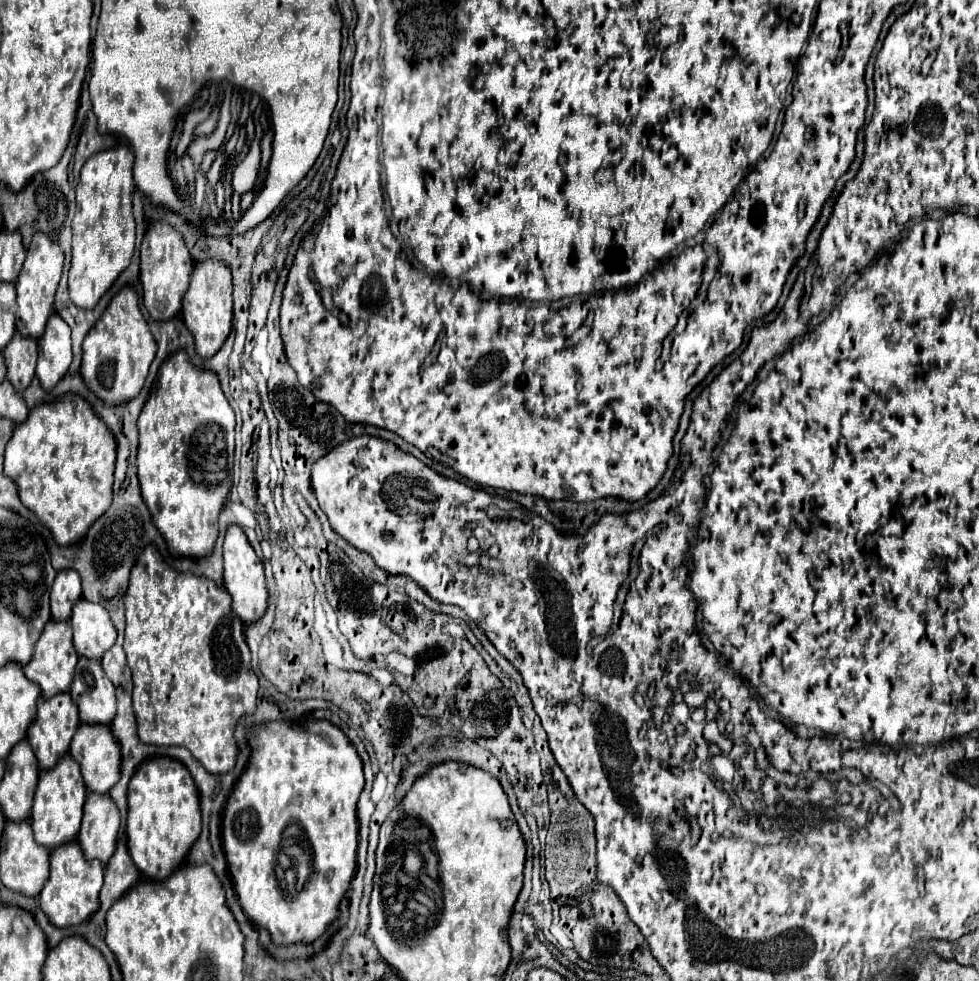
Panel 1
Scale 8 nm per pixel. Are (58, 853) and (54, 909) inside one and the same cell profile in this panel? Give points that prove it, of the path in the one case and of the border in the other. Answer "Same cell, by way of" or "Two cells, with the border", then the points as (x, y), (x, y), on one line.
Same cell, by way of (64, 879), (62, 902), (53, 904)

